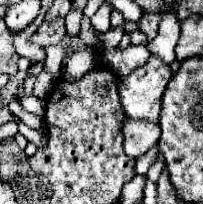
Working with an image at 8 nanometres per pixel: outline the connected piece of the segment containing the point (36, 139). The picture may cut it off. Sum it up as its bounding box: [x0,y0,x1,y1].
[18,121,46,147]

